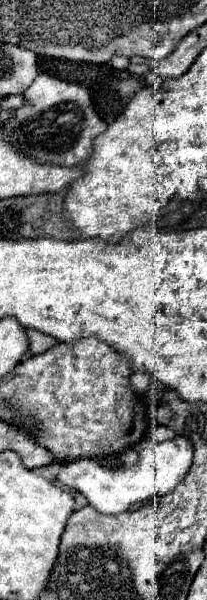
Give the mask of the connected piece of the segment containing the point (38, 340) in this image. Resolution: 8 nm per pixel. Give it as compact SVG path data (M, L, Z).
M29 329L27 335L29 335L29 341L31 341L29 351L31 351L33 355L41 355L41 353L45 353L45 351L49 351L49 349L53 349L53 347L59 345L57 339L53 339L53 337L49 337L49 335L43 335L43 333L39 333L39 331L33 331L33 329Z

